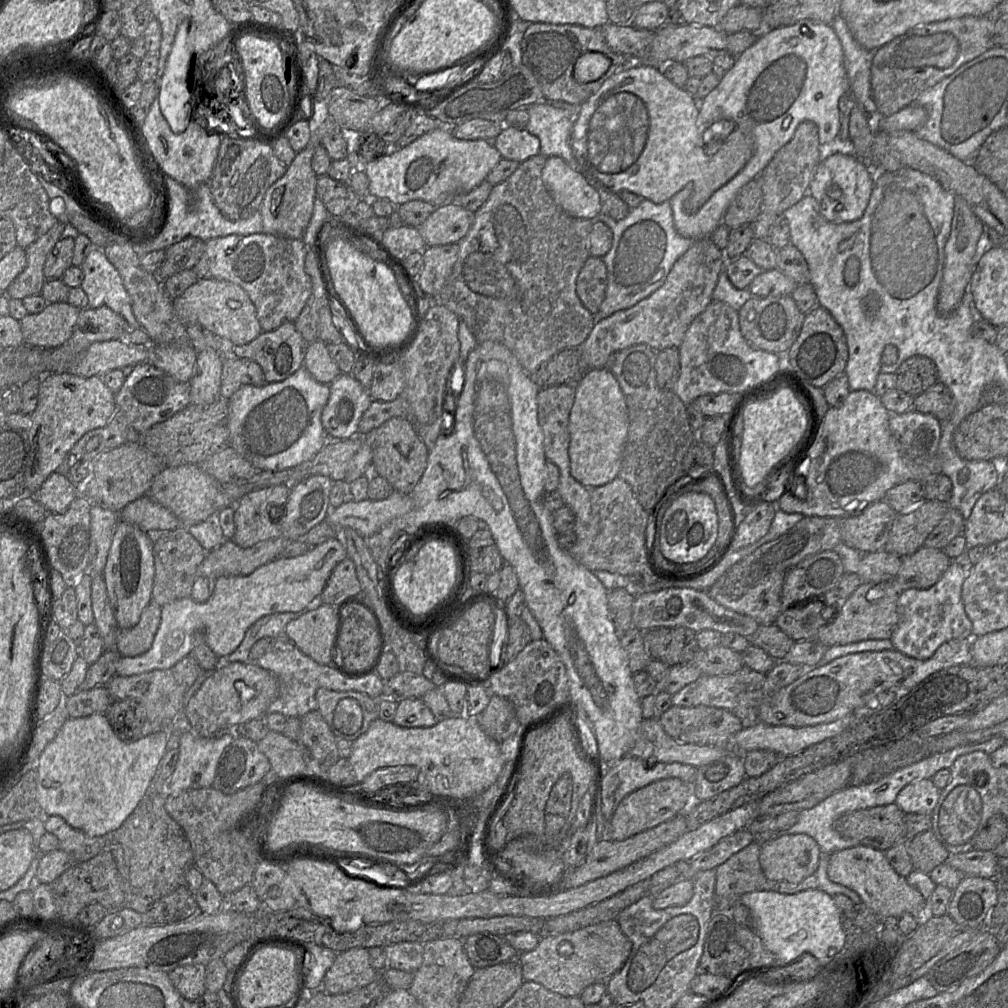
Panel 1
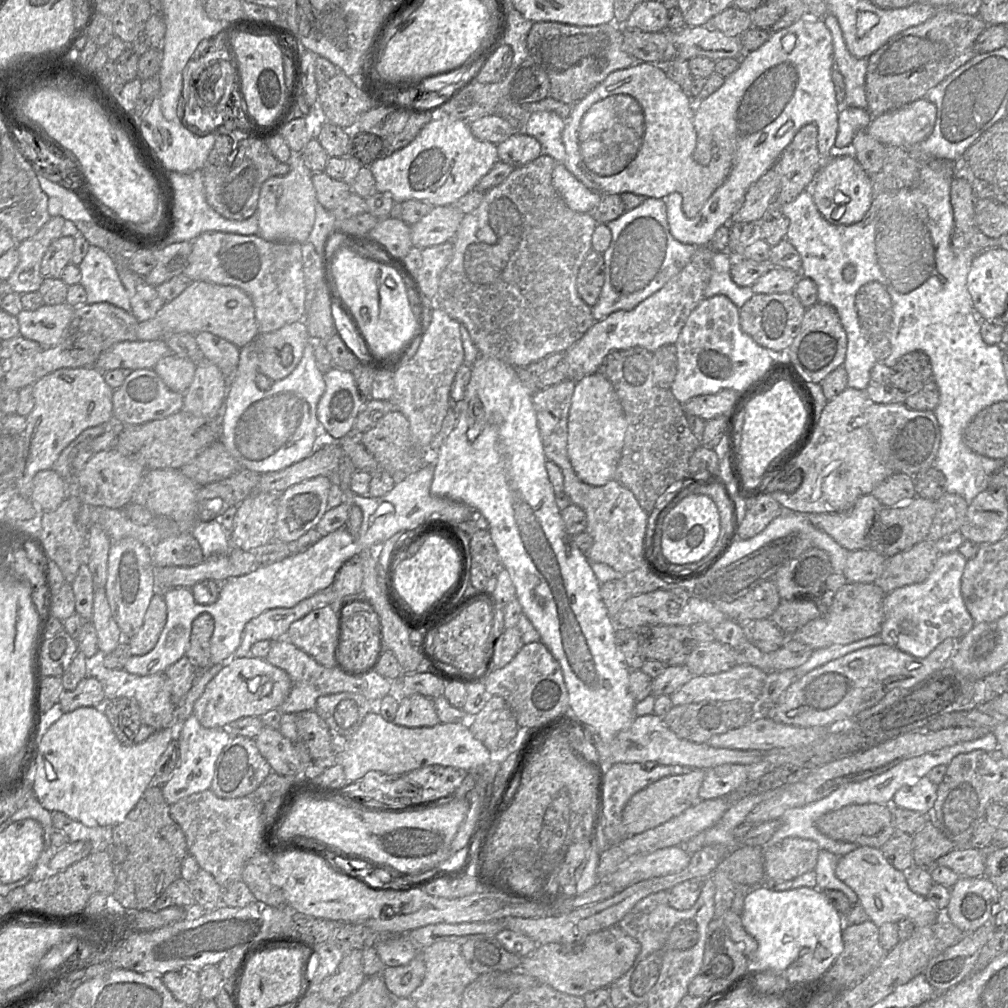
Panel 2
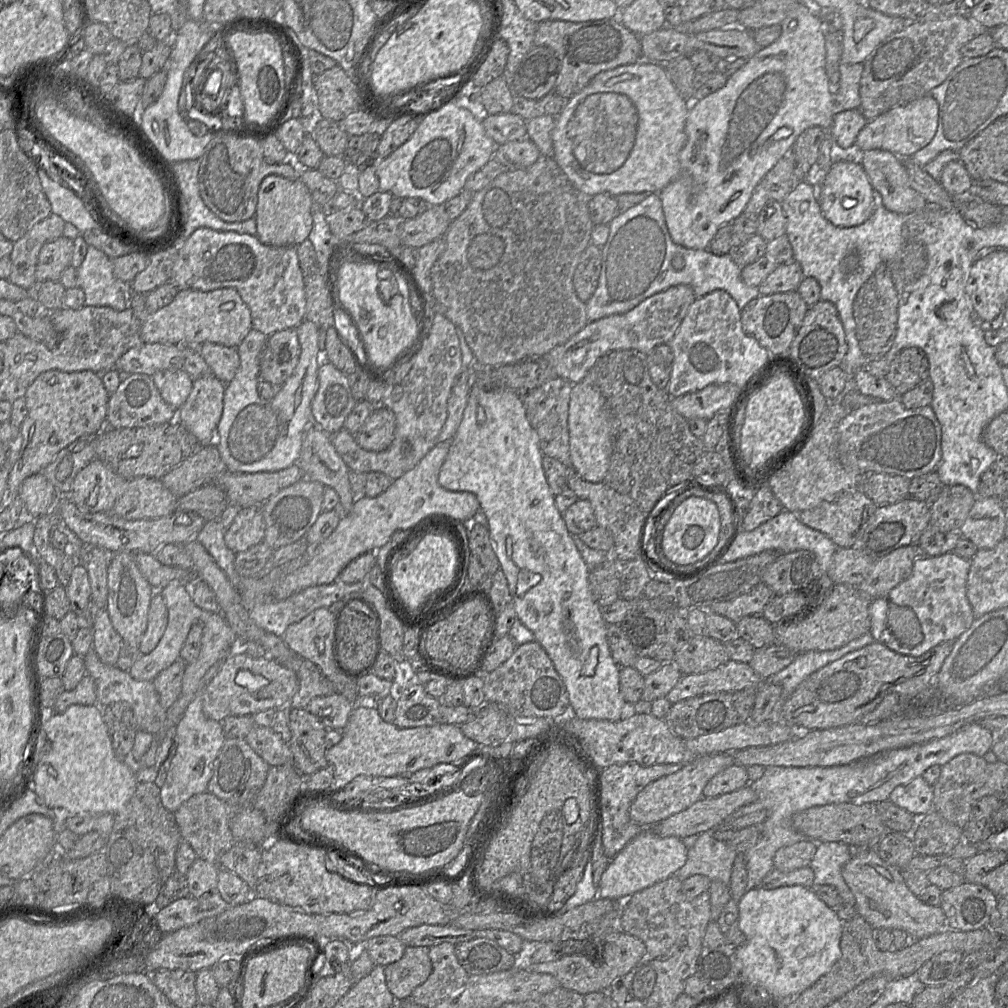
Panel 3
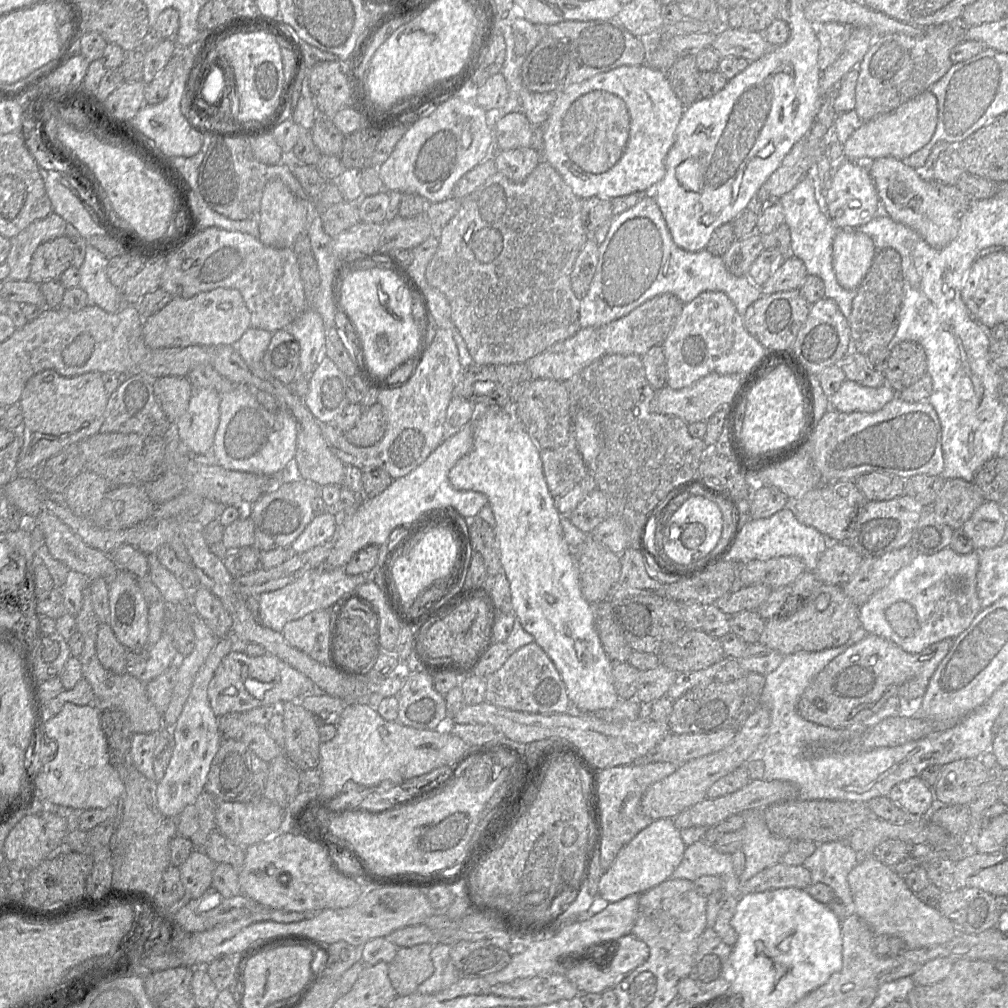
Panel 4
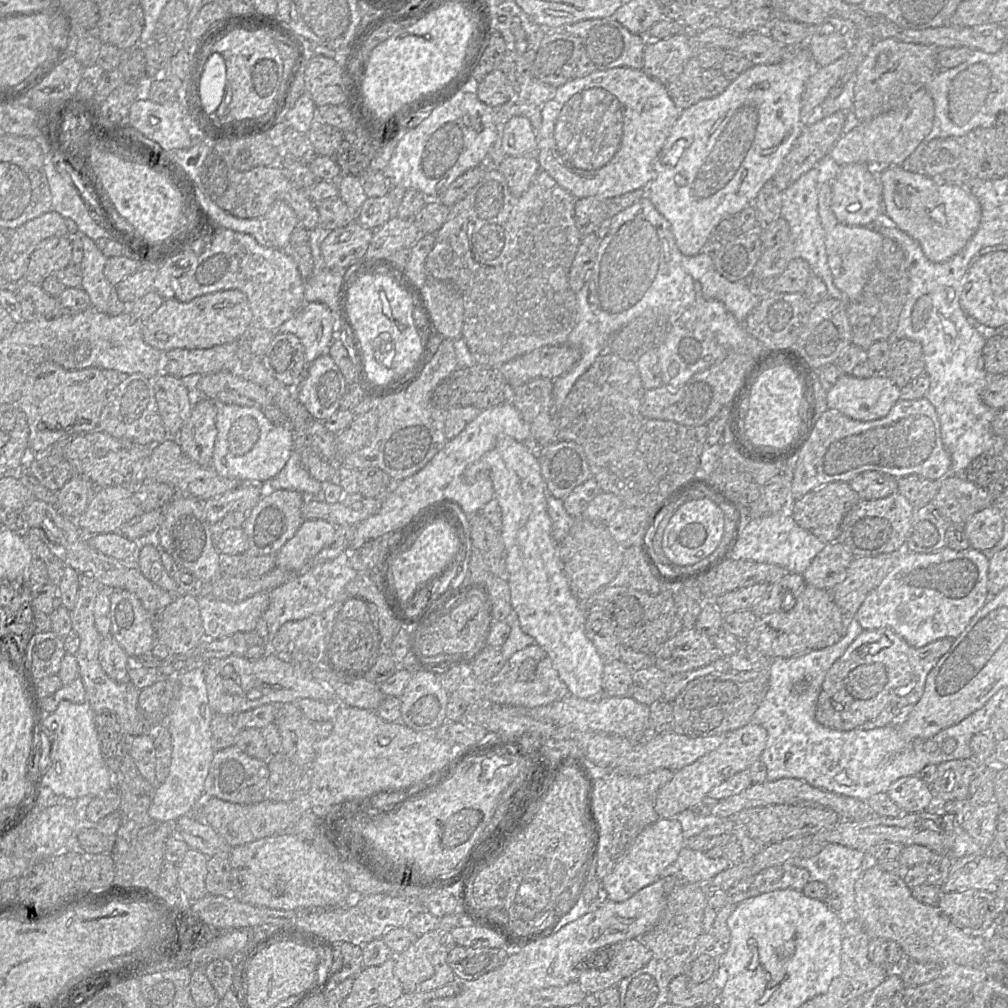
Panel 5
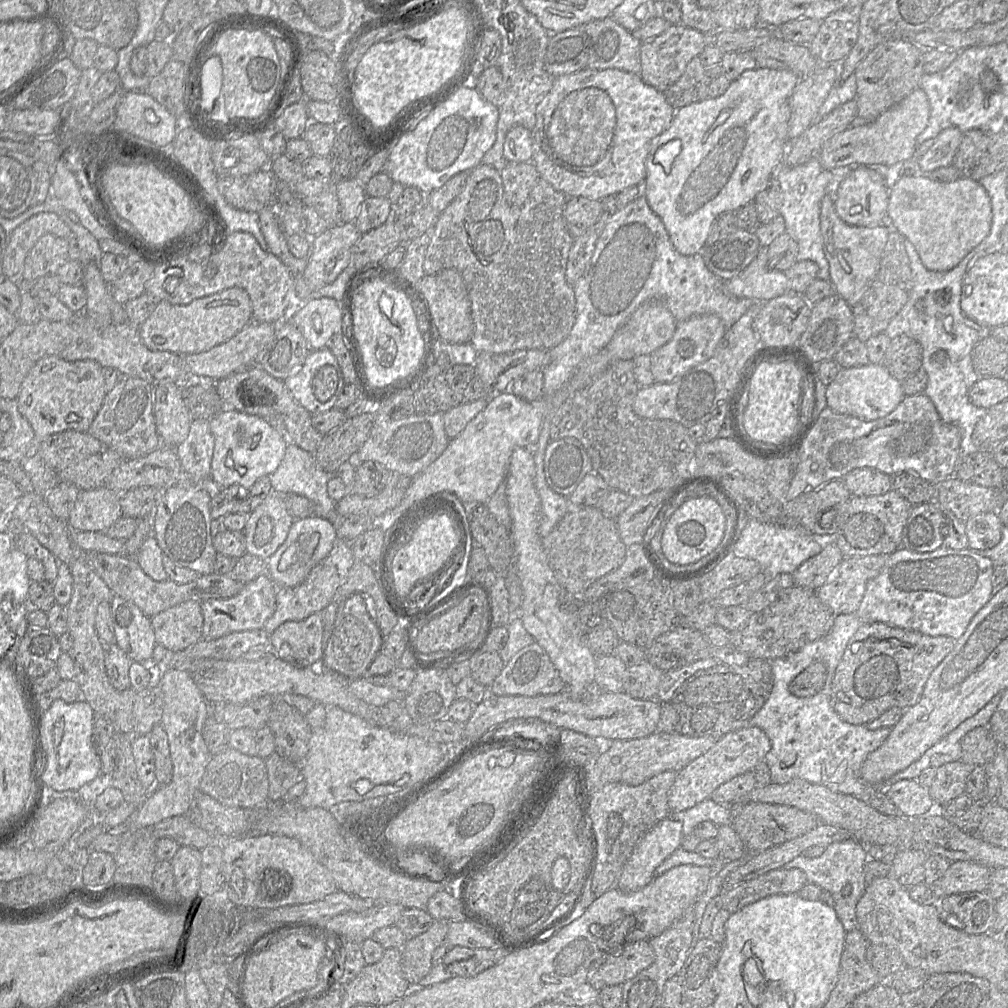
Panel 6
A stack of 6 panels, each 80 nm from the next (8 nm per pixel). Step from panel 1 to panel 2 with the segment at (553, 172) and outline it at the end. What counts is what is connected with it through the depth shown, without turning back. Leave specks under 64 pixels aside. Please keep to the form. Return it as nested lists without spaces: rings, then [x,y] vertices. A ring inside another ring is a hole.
[[[556,163],[552,172],[552,184],[566,205],[579,213],[592,213],[601,196],[589,190],[563,163]]]

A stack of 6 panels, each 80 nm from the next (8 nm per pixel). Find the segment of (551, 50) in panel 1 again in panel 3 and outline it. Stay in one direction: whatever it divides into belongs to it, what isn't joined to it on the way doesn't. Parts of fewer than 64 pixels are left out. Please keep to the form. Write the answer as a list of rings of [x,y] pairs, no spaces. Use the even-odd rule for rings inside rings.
[[[618,18],[587,22],[544,21],[538,24],[534,46],[551,48],[559,60],[554,93],[570,99],[599,73],[642,59],[640,36],[627,29]]]

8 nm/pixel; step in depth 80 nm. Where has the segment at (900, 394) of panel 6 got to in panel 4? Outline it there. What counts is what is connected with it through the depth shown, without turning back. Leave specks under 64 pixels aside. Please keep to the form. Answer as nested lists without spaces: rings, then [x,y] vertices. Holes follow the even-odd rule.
[[[846,379],[839,390],[830,397],[831,409],[843,413],[872,413],[883,408],[898,394],[887,384],[867,387]]]

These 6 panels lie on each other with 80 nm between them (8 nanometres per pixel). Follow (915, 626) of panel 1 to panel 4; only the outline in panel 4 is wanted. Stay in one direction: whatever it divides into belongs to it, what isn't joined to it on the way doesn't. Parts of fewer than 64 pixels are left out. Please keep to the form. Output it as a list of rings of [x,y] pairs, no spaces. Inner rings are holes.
[[[947,547],[935,554],[916,554],[885,587],[859,607],[861,627],[867,634],[885,638],[913,654],[946,638],[955,639],[970,626],[982,609],[977,595],[978,568],[979,555],[976,550],[961,555]],[[897,602],[908,602],[916,611],[919,630],[912,637],[900,638],[887,621],[887,609]]]

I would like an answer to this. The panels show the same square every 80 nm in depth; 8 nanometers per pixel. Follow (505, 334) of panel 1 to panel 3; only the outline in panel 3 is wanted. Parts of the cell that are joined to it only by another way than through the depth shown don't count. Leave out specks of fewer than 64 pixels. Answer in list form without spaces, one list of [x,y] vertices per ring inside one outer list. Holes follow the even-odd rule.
[[[540,154],[537,161],[530,167],[521,170],[506,170],[482,190],[475,192],[464,212],[450,223],[443,236],[446,244],[445,250],[431,268],[430,276],[433,284],[431,299],[439,305],[437,312],[442,312],[462,330],[478,367],[496,367],[533,357],[544,357],[553,348],[567,342],[587,325],[586,303],[578,298],[573,285],[575,270],[583,252],[591,243],[591,233],[594,228],[587,207],[587,199],[588,197],[583,196],[574,188],[553,157]]]

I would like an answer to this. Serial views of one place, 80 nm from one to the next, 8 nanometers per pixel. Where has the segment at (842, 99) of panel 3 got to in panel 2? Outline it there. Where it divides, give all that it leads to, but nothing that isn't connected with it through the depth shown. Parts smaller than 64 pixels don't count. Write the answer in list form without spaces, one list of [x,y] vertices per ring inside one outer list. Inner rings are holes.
[[[827,14],[824,23],[831,32],[834,51],[834,63],[837,65],[845,82],[845,105],[866,109],[865,84],[868,59],[853,56],[845,43],[837,18]]]

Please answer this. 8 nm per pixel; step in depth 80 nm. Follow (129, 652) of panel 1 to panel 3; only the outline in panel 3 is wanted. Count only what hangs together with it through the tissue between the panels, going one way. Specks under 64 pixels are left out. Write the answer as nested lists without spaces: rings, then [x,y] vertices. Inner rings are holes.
[[[159,591],[151,598],[147,628],[138,646],[143,655],[150,653],[158,645],[168,624],[168,609]]]

